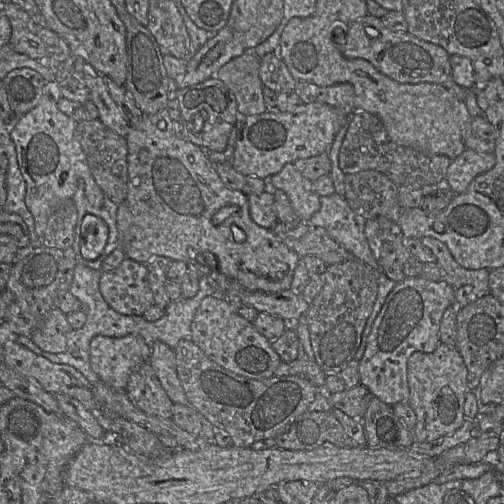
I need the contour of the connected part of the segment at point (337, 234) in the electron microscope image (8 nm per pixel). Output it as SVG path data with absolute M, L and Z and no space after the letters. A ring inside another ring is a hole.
M336 192L320 197L321 207L311 217L311 228L322 227L353 258L379 269L365 235L366 219L355 213L345 197Z

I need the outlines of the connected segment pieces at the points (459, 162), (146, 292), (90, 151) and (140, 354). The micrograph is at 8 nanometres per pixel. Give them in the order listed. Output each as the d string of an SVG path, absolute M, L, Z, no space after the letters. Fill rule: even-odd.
M465 149L449 165L445 179L455 194L465 192L478 175L491 170L496 164L495 153L478 153Z
M127 257L116 269L102 273L99 290L106 303L123 315L143 316L154 304L147 265Z
M100 119L77 123L77 138L87 158L90 171L103 193L116 204L121 204L128 193L127 140L106 127Z
M138 335L121 338L96 336L90 342L90 365L100 381L125 390L130 375L149 362L151 347Z

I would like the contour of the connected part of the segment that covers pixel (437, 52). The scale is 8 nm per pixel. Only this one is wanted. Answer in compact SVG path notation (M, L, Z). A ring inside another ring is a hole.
M370 14L351 23L346 35L333 33L339 51L348 59L365 59L379 72L400 83L424 82L444 86L460 100L465 101L469 89L459 86L453 79L450 54L441 46L421 40L407 32L394 32L386 28L381 19Z

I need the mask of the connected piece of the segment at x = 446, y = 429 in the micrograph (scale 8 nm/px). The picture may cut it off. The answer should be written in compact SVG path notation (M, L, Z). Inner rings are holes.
M440 342L430 353L414 352L407 360L409 386L408 405L416 415L413 435L418 442L431 442L460 428L466 419L463 413L468 391L467 368L455 346Z

